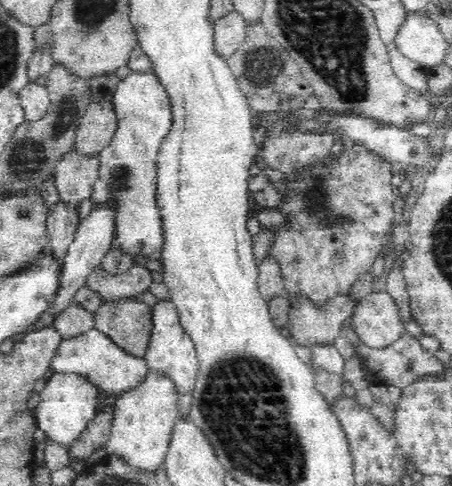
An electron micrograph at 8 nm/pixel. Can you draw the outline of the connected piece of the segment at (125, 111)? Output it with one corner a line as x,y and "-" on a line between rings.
149,68
145,71
130,69
125,78
118,81
111,100
119,118
118,128
110,145
101,149
101,169
91,199
93,205
111,198
119,202
114,247
132,256
149,256
150,253
160,251
161,245
161,220
154,193
157,149
172,124
170,99
157,74

